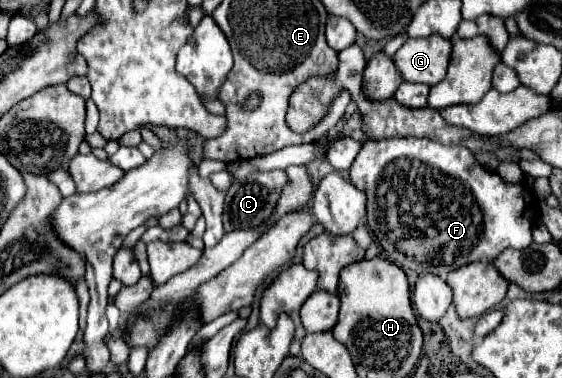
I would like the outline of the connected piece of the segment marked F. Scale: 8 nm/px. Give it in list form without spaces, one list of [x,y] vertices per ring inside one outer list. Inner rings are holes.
[[[385,138],[385,140],[379,140],[379,142],[371,142],[369,140],[369,142],[363,144],[361,152],[357,154],[349,174],[351,174],[353,186],[357,186],[359,190],[361,190],[361,184],[365,184],[363,188],[365,188],[365,194],[367,194],[367,224],[369,224],[371,232],[375,234],[377,242],[381,244],[381,248],[385,250],[387,258],[391,262],[395,262],[397,266],[401,266],[401,268],[415,270],[417,274],[433,272],[433,274],[437,274],[439,278],[445,280],[451,270],[457,270],[461,266],[477,262],[477,260],[493,260],[499,252],[503,252],[509,246],[517,248],[517,250],[523,250],[523,248],[533,244],[533,234],[531,232],[533,232],[535,218],[525,218],[525,212],[533,212],[535,210],[533,196],[529,192],[523,194],[523,184],[509,184],[497,172],[489,172],[489,170],[481,168],[479,164],[475,164],[473,154],[467,148],[443,146],[439,142],[431,142],[429,138]]]

